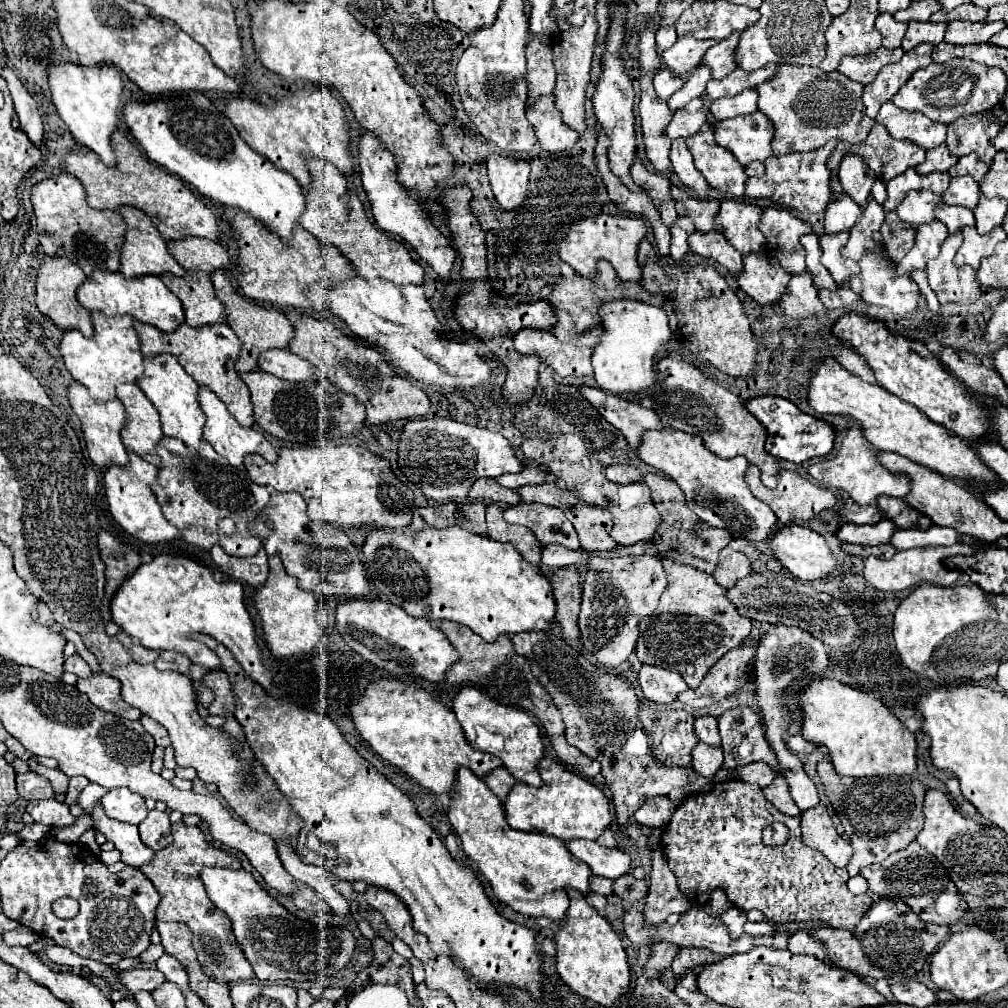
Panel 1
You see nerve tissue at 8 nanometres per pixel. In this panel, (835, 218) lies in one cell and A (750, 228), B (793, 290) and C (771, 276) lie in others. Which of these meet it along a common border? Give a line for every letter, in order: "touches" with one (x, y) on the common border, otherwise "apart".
A: apart
B: apart
C: apart

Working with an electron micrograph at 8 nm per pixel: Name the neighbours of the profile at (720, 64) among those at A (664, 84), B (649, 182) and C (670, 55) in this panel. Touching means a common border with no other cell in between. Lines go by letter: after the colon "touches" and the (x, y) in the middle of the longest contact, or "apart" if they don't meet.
A: apart
B: apart
C: touches (704, 53)

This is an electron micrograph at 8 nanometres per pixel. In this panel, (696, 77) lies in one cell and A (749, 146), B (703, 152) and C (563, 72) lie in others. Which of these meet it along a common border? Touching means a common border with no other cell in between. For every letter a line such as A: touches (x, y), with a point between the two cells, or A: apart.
A: apart
B: apart
C: apart

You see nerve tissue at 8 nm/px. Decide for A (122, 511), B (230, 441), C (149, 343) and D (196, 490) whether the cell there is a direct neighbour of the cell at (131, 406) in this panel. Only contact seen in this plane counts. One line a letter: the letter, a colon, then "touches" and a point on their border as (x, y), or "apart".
A: touches (143, 459)
B: apart
C: apart
D: touches (158, 452)

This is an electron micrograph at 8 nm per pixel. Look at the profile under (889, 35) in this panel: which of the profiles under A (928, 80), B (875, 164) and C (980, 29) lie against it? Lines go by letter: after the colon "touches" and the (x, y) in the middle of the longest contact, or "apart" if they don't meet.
A: apart
B: apart
C: apart

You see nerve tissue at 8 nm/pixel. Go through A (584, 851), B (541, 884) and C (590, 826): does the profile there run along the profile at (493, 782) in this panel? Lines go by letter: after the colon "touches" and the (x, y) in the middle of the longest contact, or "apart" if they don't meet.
A: apart
B: touches (492, 792)
C: touches (509, 792)

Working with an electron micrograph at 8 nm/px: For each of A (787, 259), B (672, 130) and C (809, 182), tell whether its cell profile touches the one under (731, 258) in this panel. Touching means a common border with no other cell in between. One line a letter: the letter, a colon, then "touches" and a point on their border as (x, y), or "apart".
A: apart
B: apart
C: apart

